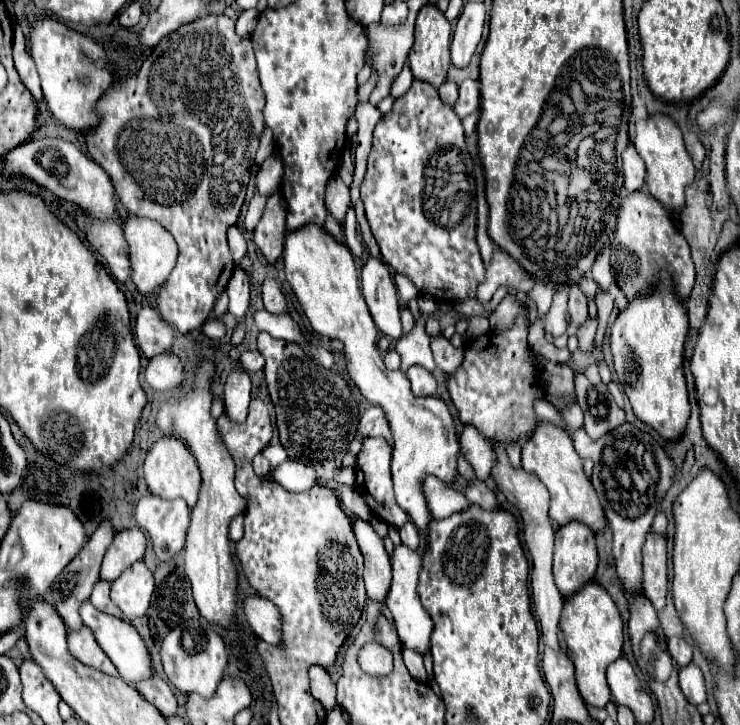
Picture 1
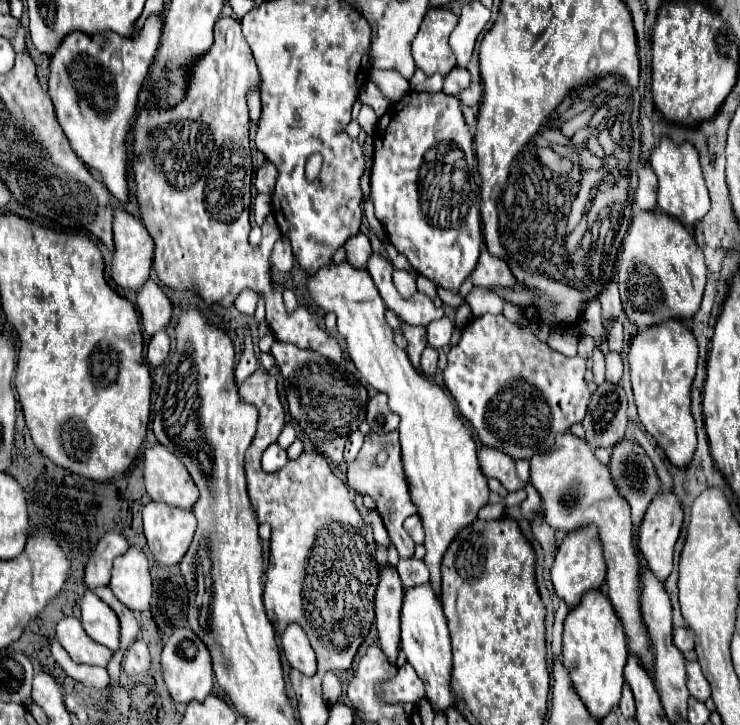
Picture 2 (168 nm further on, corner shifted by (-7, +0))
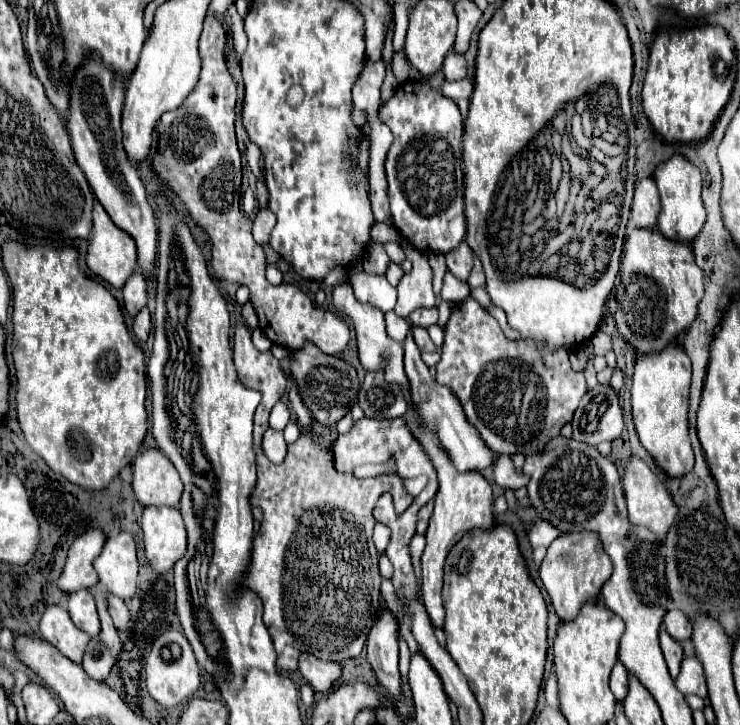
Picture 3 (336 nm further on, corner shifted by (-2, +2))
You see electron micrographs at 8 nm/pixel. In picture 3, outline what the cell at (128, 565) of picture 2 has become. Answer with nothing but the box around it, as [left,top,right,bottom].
[94,531,138,599]

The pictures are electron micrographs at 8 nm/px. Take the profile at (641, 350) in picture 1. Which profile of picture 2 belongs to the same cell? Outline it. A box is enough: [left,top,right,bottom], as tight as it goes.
[627,321,697,467]

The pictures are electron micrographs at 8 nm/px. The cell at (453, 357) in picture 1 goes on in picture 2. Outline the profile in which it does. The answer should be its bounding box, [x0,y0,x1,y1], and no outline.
[427,315,453,349]

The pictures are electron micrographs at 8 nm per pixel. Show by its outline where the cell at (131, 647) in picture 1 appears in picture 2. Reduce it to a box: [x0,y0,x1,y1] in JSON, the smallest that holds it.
[81,591,121,651]

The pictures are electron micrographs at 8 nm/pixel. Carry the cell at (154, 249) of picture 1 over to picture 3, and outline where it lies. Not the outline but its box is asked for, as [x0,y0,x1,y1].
[86,201,136,289]

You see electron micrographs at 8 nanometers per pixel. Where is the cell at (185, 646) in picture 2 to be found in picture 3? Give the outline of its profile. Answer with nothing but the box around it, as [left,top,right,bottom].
[146,629,200,709]

